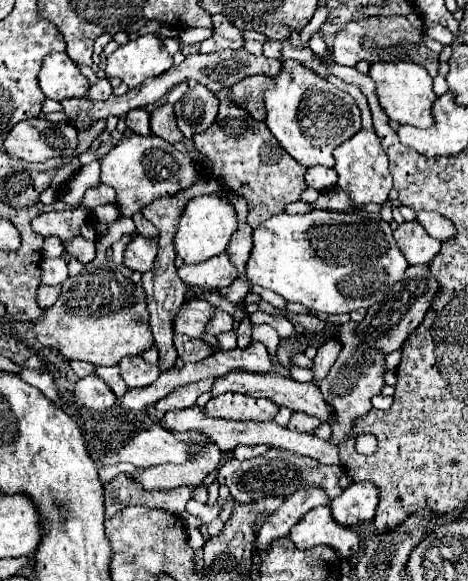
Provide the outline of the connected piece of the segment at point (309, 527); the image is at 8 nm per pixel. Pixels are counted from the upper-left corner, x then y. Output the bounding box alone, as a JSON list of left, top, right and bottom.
[290,506,360,558]

